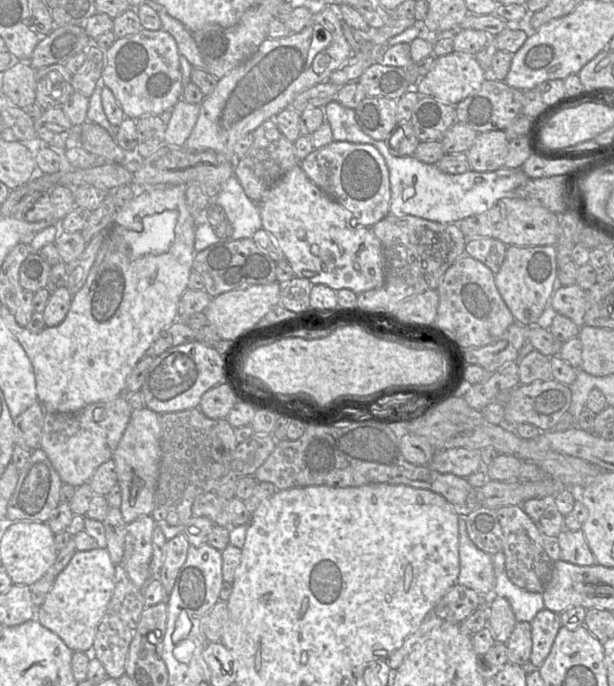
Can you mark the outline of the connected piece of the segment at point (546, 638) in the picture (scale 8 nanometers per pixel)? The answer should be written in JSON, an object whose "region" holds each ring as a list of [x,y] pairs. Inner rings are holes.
{"region":[[[546,608],[540,610],[531,621],[532,653],[530,662],[537,668],[548,657],[561,626],[559,614]]]}

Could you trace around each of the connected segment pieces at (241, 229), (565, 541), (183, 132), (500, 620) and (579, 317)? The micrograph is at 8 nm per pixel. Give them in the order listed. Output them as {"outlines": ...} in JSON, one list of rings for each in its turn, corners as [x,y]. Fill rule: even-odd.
{"outlines":[[[[231,176],[222,191],[211,198],[223,207],[227,221],[233,227],[233,234],[227,240],[252,238],[262,228],[261,211],[257,203],[245,194],[239,180]]],[[[563,529],[557,538],[561,550],[561,560],[579,566],[591,566],[597,563],[582,530]]],[[[181,98],[172,108],[165,133],[165,143],[184,147],[196,125],[199,113],[200,104],[188,103]]],[[[491,596],[488,602],[488,627],[496,643],[506,643],[517,623],[509,601],[504,597]]],[[[578,284],[558,286],[550,304],[557,313],[570,318],[579,328],[585,325],[586,292]]]]}

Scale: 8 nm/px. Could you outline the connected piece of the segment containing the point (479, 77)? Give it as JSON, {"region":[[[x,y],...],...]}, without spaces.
{"region":[[[453,51],[437,57],[430,71],[412,88],[420,97],[430,96],[456,106],[476,92],[487,77],[475,55]]]}

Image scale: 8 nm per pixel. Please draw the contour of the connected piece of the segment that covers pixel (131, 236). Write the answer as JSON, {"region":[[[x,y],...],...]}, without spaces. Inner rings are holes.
{"region":[[[166,210],[162,213],[145,216],[142,219],[142,230],[128,230],[124,239],[133,258],[146,254],[160,255],[166,253],[174,241],[174,230],[179,213]]]}

